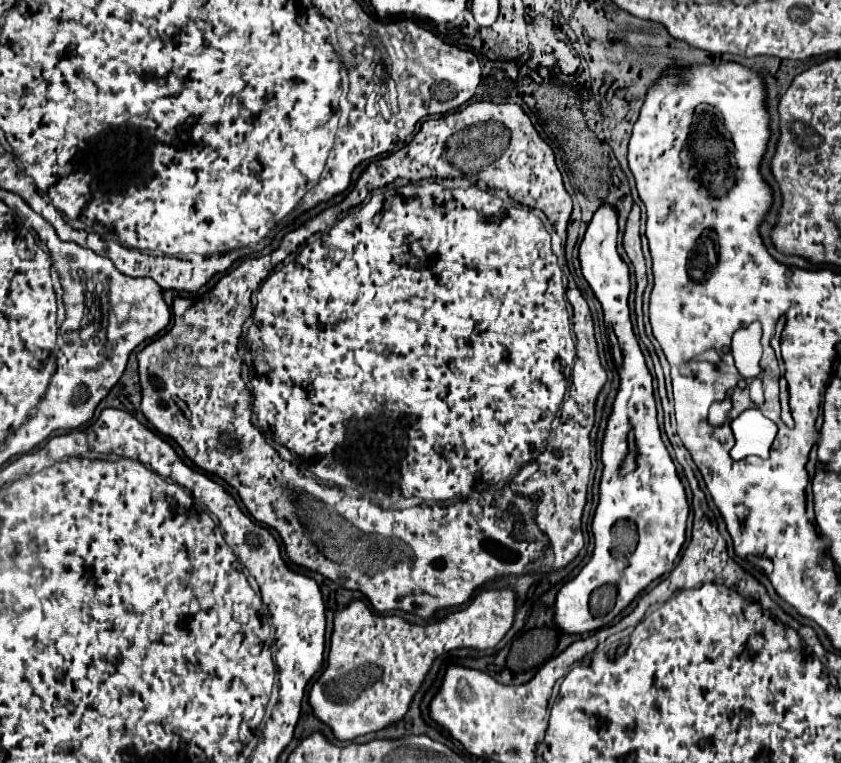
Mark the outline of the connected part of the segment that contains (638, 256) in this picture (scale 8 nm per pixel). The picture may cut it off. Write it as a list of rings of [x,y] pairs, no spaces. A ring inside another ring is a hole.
[[[633,205],[629,219],[627,219],[627,229],[623,235],[623,247],[631,259],[631,263],[635,265],[635,277],[637,277],[637,293],[635,293],[635,311],[637,315],[641,315],[641,299],[643,299],[643,291],[647,287],[647,267],[645,267],[645,259],[641,253],[641,235],[639,235],[639,205]]]

